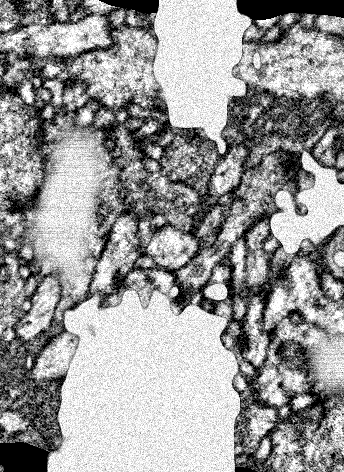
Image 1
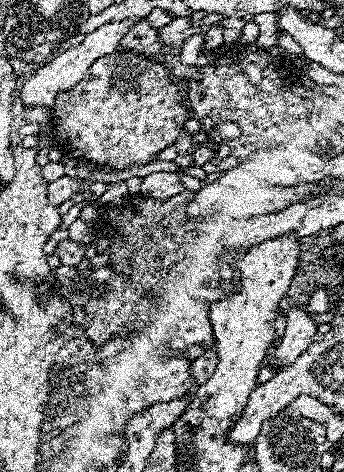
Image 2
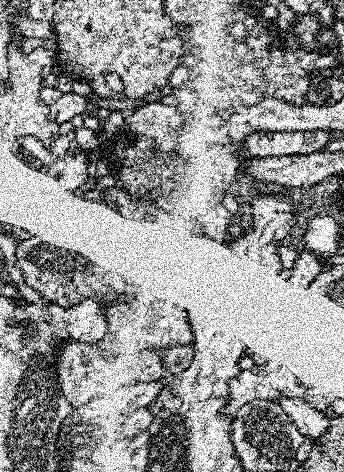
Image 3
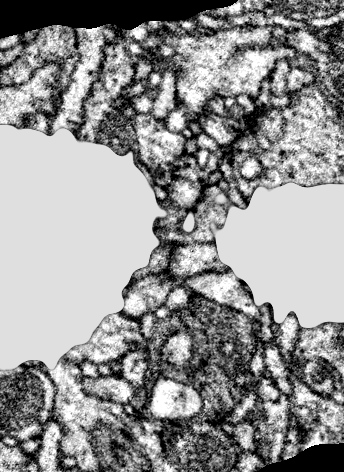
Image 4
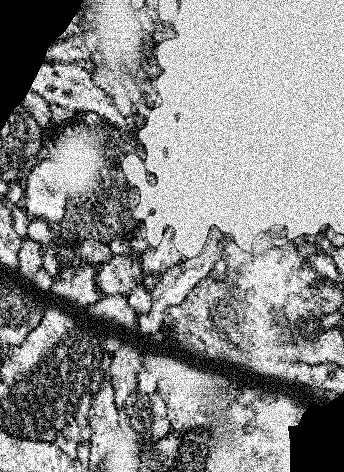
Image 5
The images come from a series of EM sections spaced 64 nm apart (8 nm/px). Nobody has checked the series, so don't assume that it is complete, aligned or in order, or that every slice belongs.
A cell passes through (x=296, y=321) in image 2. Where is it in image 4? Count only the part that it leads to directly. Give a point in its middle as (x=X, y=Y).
(x=115, y=389)

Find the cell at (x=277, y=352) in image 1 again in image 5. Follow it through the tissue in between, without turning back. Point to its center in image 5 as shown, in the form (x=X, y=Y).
(x=12, y=300)

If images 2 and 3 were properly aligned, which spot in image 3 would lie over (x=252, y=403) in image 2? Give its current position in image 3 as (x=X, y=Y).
(x=231, y=390)

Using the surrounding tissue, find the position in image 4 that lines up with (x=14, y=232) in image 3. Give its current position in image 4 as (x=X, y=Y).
(x=131, y=112)

